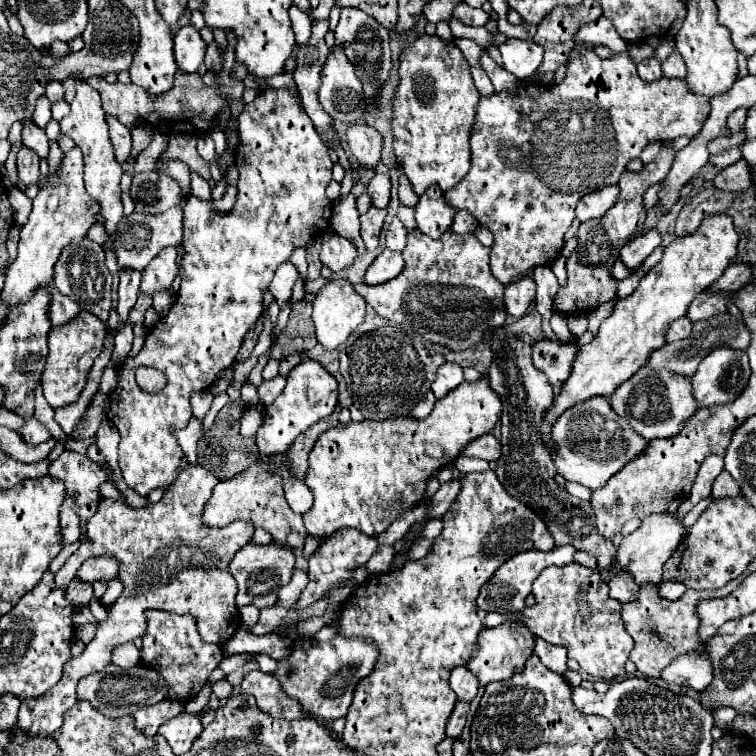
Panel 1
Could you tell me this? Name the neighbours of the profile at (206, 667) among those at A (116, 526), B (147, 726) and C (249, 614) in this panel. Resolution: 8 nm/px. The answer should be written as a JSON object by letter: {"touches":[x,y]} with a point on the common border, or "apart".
{"A":{"touches":[193,617]},"B":{"touches":[177,699]},"C":"apart"}

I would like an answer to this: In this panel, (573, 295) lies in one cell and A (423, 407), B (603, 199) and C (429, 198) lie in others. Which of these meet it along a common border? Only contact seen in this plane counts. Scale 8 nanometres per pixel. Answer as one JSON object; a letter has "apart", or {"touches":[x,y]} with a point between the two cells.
{"A":"apart","B":{"touches":[608,209]},"C":"apart"}

